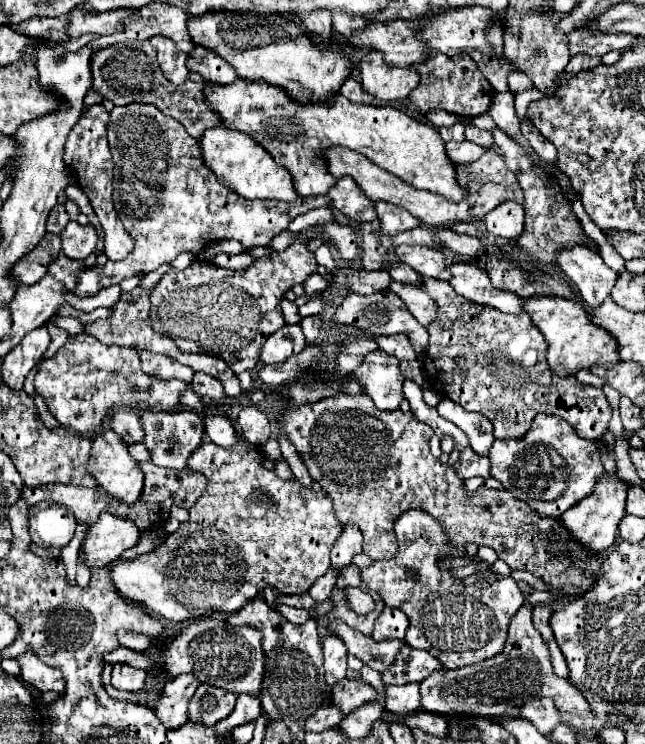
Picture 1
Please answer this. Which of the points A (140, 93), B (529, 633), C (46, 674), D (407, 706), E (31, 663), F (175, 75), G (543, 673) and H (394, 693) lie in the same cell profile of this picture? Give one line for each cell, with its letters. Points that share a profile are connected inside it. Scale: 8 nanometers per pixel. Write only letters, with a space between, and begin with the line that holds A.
A
B G
C E
D H
F

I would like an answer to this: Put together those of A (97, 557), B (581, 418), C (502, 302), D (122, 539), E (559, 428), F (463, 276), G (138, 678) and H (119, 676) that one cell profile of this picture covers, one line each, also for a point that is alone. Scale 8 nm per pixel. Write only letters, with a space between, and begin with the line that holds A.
A D
B
C F
E
G H

